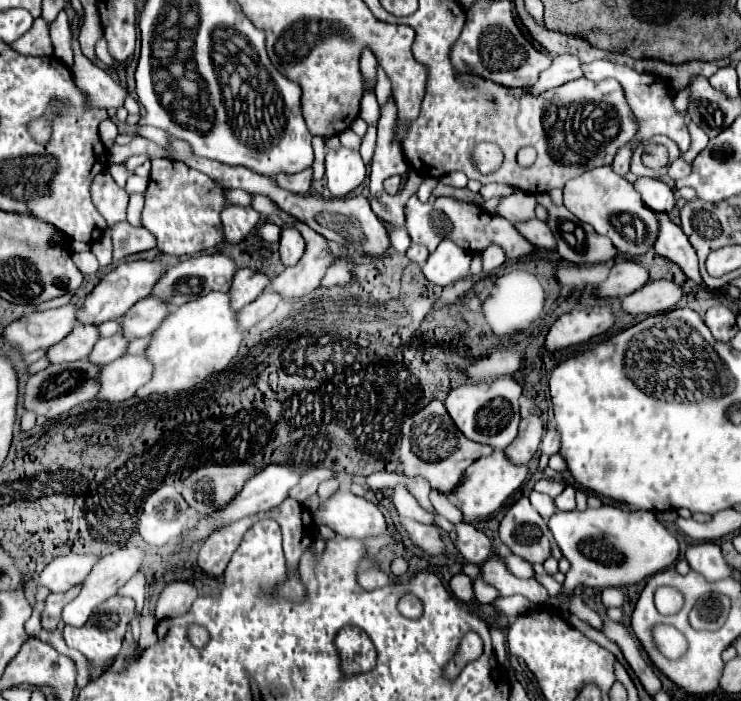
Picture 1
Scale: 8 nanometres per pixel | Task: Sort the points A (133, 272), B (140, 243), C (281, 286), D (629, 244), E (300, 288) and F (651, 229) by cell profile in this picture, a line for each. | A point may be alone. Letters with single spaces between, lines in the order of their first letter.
A
B
C E
D F

